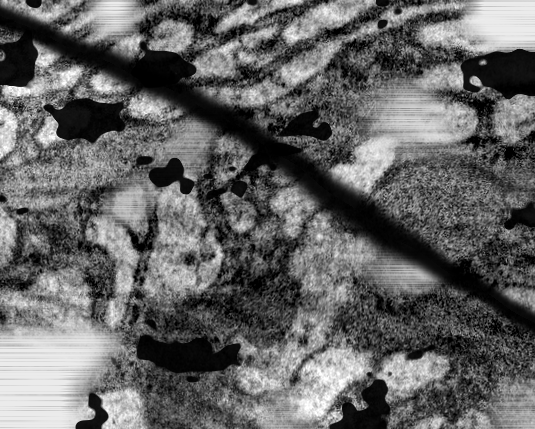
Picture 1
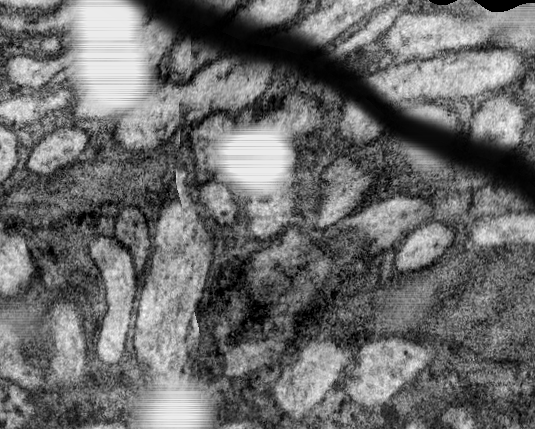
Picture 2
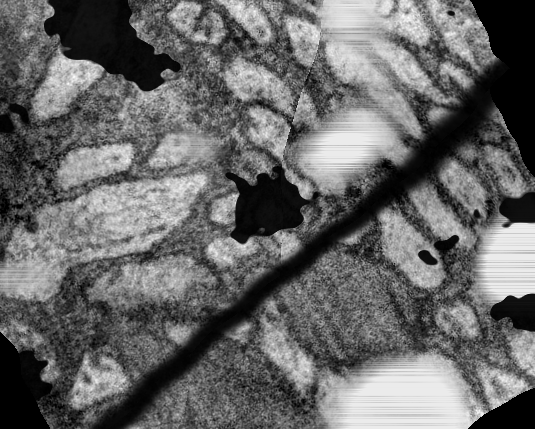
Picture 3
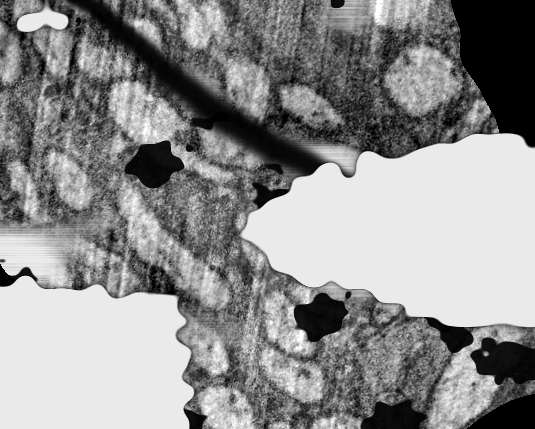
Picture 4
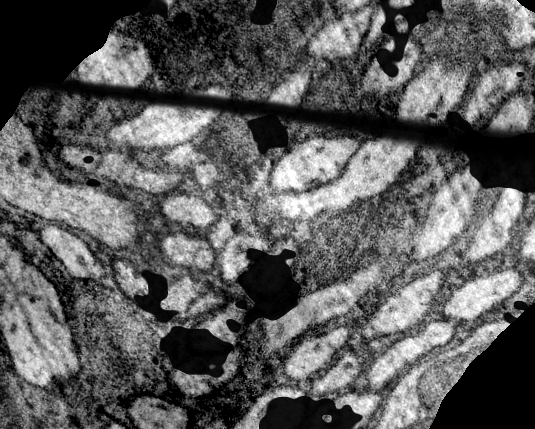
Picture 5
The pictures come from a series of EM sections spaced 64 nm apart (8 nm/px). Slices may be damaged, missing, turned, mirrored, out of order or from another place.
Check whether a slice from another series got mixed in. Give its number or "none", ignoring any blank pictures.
none

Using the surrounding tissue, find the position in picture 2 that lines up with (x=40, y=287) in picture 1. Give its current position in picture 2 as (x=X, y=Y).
(x=39, y=305)

